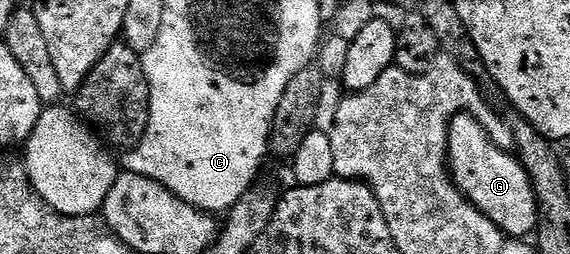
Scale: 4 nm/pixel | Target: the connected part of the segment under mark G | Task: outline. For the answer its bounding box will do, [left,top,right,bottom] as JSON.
[447,114,539,238]

